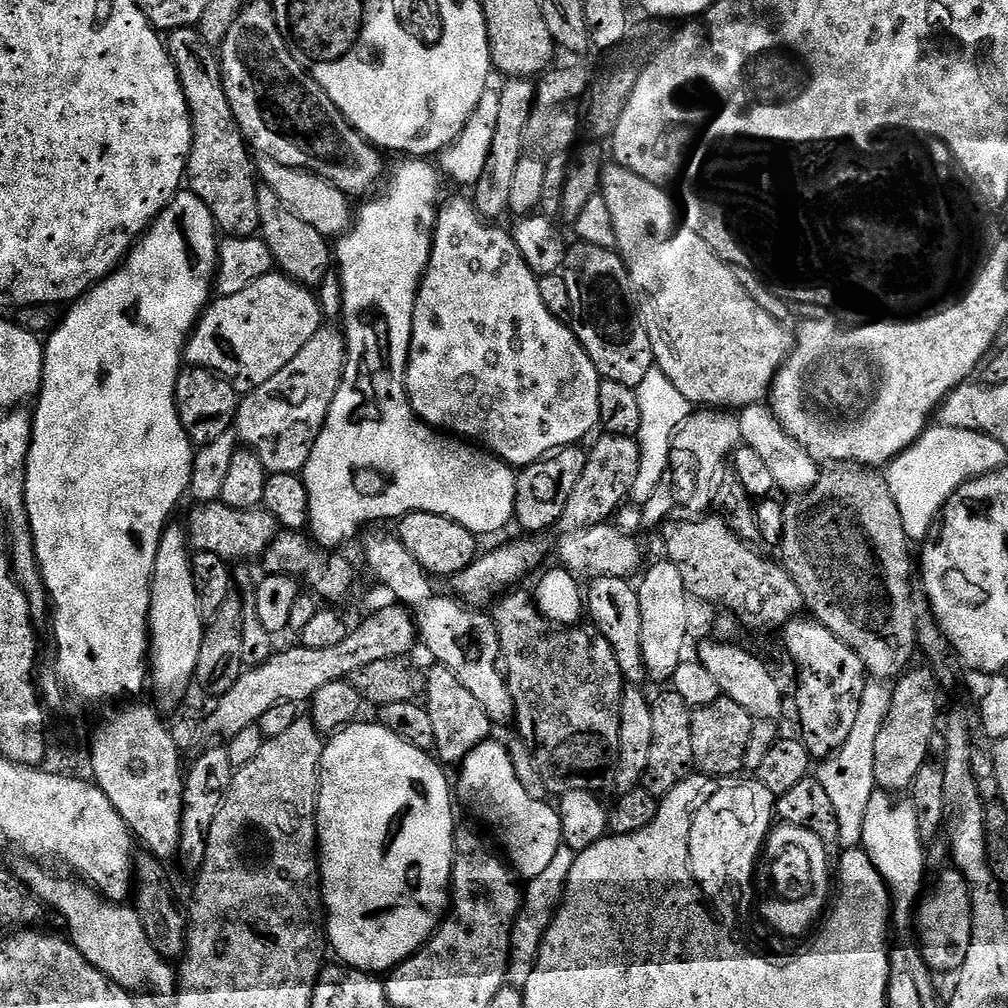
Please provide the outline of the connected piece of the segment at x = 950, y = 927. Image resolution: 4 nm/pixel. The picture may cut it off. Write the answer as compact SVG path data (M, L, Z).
M955 870L944 872L932 896L925 895L918 904L918 943L925 960L936 972L959 973L966 962L968 933L972 930L972 898L968 883Z

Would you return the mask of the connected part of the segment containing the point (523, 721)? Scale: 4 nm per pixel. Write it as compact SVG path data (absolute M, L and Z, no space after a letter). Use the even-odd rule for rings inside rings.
M520 591L505 592L490 608L492 623L500 639L502 668L516 711L514 728L520 731L517 732L519 739L531 747L542 782L553 797L559 798L570 790L596 792L604 780L606 784L606 777L615 769L616 757L620 754L620 703L626 681L618 666L618 658L610 642L606 642L591 623L557 627L536 609L535 599L529 593L527 596Z

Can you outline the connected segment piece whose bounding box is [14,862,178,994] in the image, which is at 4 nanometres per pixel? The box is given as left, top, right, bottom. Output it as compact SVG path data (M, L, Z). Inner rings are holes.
M20 863L24 864L14 868L15 875L35 894L45 909L53 908L68 923L67 939L71 940L78 954L90 962L90 966L104 972L106 978L133 994L145 990L152 994L177 991L177 969L160 956L154 946L150 946L150 938L146 938L146 930L142 930L142 918L138 918L135 907L106 899L87 882L55 876L48 869L51 867L43 863Z

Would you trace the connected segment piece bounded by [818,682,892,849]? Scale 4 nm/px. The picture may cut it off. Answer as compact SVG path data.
M865 683L858 702L858 714L854 717L854 727L850 730L850 738L846 738L846 746L818 764L819 780L838 818L838 844L841 849L861 847L866 806L871 796L878 791L874 778L874 742L878 742L878 730L882 730L882 722L886 722L886 714L890 714L891 697L892 688L887 683Z

